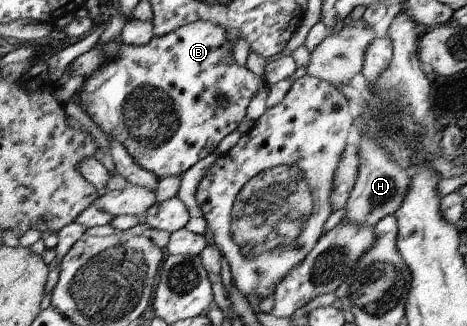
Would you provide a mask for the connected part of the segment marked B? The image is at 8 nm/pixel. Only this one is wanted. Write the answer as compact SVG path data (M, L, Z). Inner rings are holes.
M198 19L190 24L182 25L172 32L167 32L164 36L154 35L151 40L144 45L129 45L122 42L120 38L104 43L101 48L105 56L108 58L104 61L91 75L88 75L81 90L77 89L77 93L73 100L86 110L88 116L95 121L96 126L107 136L108 139L121 142L121 145L127 150L127 153L134 159L137 165L140 165L148 172L154 173L159 179L166 177L180 177L189 168L192 168L196 162L206 158L211 152L216 150L220 141L228 136L231 132L242 129L246 123L246 108L252 100L252 96L260 89L266 86L264 77L258 76L250 71L246 65L239 66L233 57L231 44L227 37L227 32L212 21ZM218 97L224 97L226 100L220 101Z

